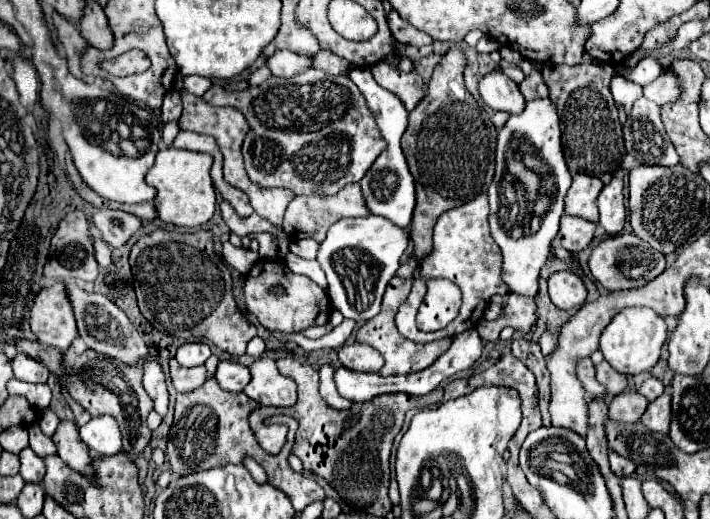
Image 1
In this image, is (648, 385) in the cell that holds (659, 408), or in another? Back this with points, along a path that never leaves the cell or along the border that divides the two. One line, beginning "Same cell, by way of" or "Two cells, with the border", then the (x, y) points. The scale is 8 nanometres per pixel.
Two cells, with the border (649, 401), (655, 400), (655, 398), (662, 396), (664, 393), (668, 391)

